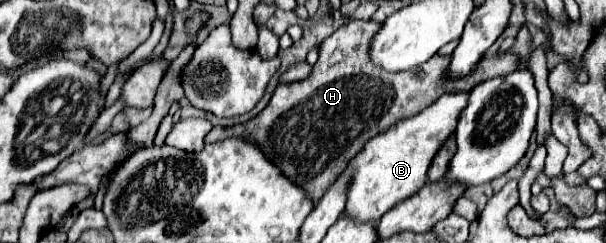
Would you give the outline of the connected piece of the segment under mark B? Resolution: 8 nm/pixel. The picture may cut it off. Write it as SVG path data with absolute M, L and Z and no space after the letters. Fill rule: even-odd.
M467 92L443 94L425 110L399 120L383 134L371 138L371 142L367 142L367 146L347 166L355 174L347 192L347 206L343 214L353 216L359 222L379 220L397 202L415 194L427 182L427 170L433 156L439 152L443 142L457 130L459 116L465 110L467 102Z

